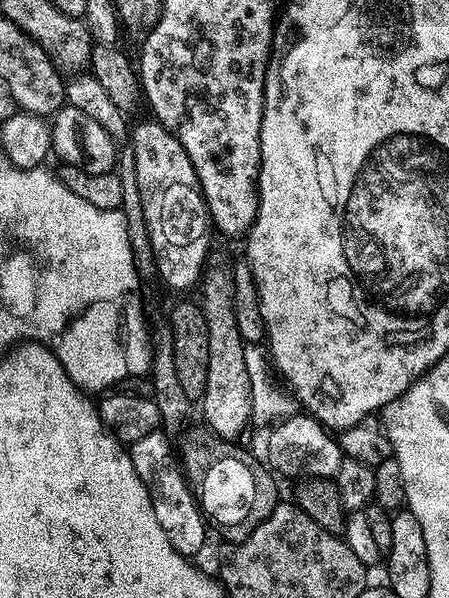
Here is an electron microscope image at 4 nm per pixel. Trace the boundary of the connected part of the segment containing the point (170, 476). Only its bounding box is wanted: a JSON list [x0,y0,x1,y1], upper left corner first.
[130,429,208,556]

